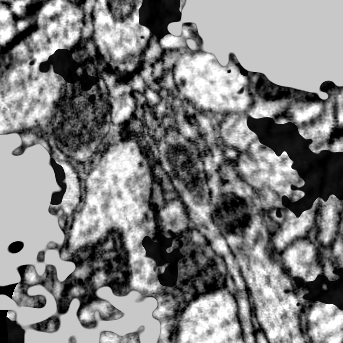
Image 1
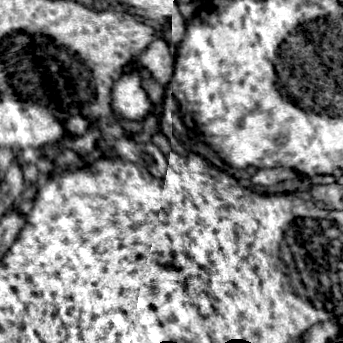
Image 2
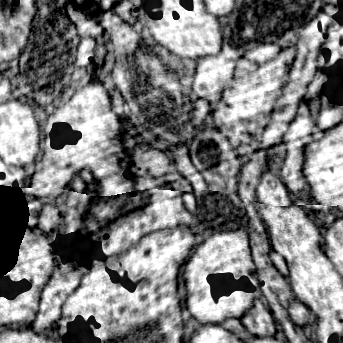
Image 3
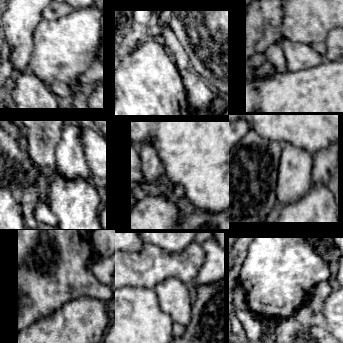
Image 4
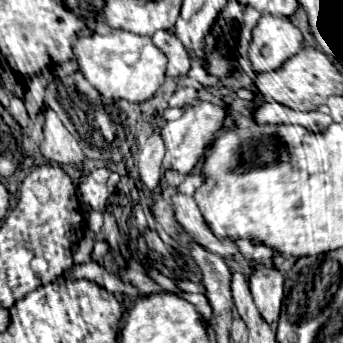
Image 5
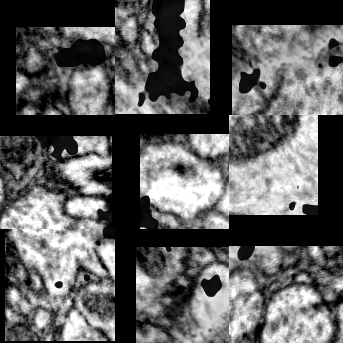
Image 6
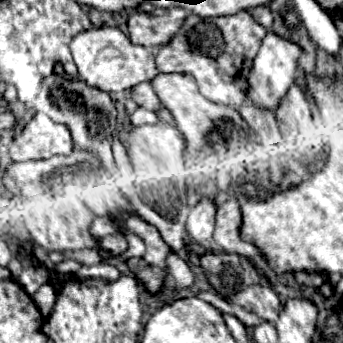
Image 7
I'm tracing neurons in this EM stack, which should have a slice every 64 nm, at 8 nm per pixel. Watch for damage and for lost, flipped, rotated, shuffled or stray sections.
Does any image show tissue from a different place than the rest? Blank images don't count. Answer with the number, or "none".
2

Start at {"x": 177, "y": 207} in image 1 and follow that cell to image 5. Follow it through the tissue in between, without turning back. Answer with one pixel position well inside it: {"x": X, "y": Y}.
{"x": 110, "y": 230}

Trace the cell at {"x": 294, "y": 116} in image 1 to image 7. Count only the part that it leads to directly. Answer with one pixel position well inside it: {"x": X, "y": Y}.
{"x": 144, "y": 95}

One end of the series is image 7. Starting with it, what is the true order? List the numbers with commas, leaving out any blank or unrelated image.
7, 6, 5, 4, 3, 1

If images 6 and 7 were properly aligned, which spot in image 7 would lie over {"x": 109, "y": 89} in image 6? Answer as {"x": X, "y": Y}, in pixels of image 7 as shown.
{"x": 317, "y": 315}

